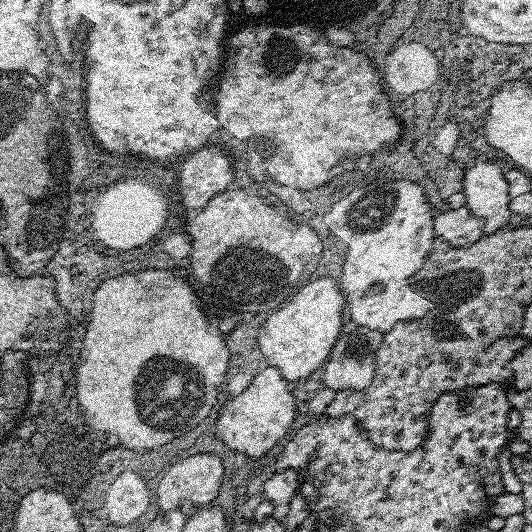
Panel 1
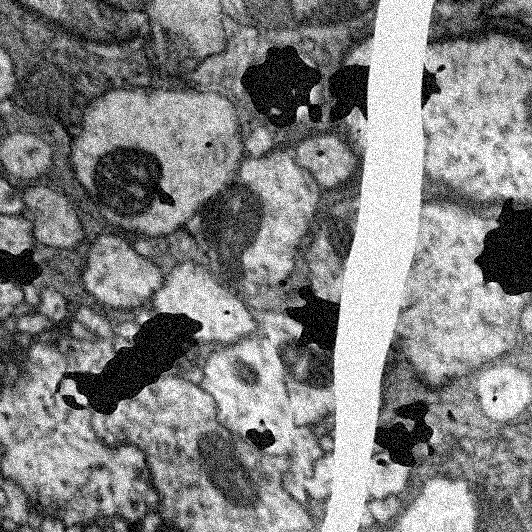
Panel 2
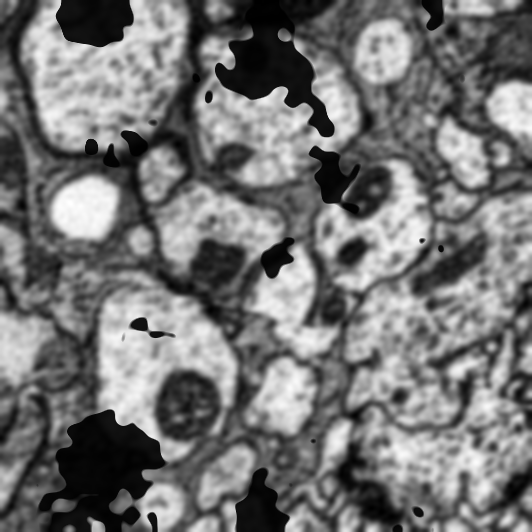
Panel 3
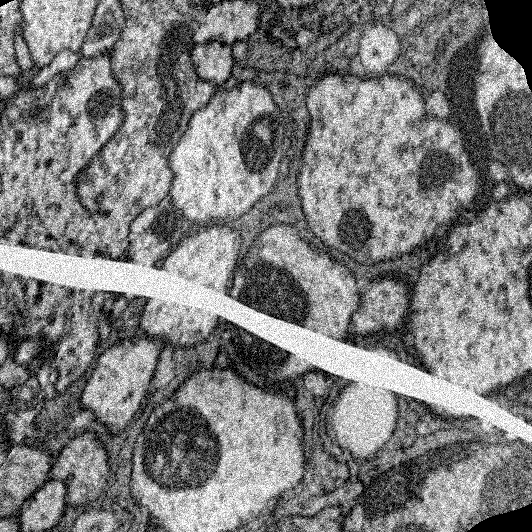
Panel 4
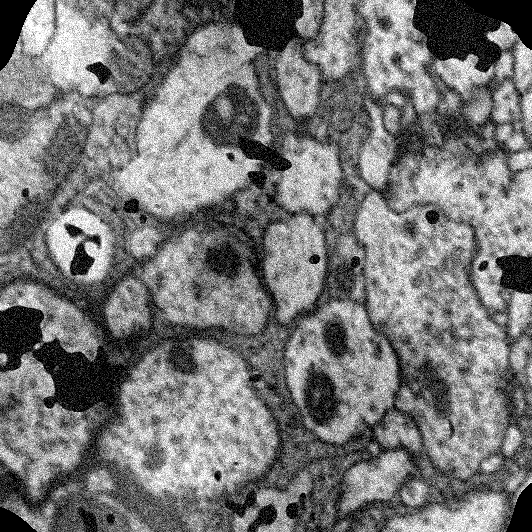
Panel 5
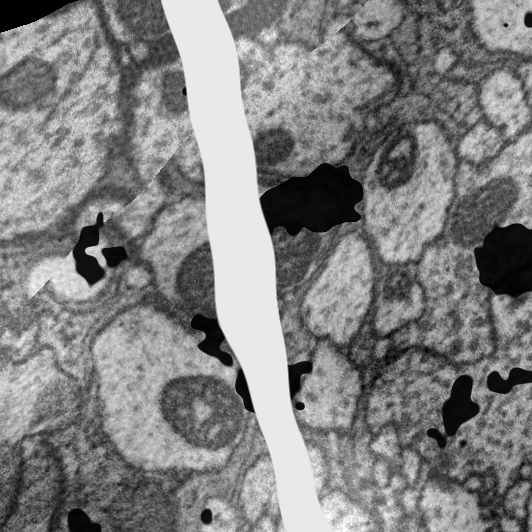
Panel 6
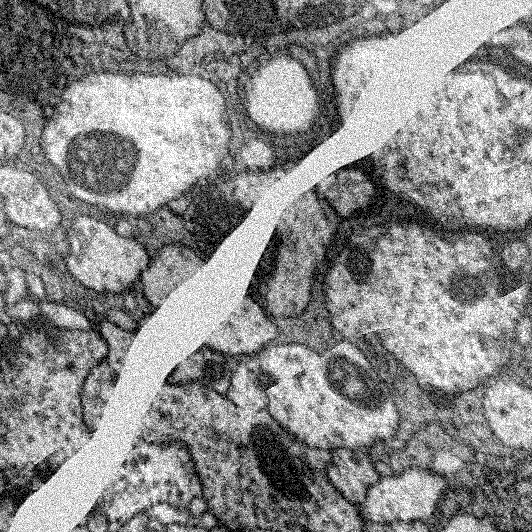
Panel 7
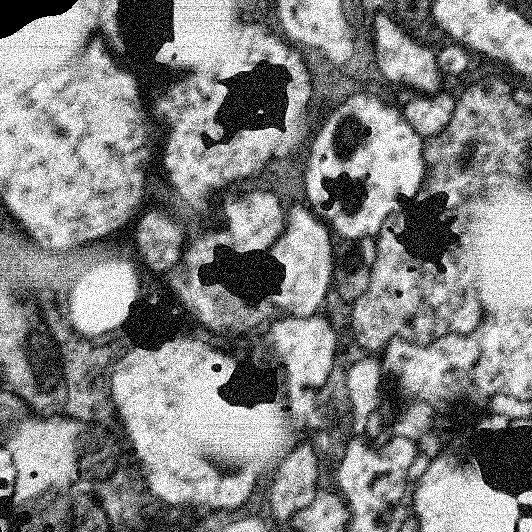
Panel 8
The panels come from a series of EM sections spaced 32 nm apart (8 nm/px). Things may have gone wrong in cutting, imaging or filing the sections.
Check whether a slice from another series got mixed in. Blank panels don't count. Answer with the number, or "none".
none

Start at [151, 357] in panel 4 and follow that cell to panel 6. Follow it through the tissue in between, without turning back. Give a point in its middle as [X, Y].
[326, 396]

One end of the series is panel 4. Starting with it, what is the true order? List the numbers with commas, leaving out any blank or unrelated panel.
4, 6, 1, 2, 7, 3, 5, 8

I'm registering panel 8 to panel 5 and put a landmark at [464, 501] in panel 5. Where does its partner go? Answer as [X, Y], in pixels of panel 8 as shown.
[504, 59]

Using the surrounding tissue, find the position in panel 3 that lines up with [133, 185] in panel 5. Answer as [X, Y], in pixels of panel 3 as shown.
[136, 299]

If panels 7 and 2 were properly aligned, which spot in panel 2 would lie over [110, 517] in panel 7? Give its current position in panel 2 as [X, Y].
[65, 523]

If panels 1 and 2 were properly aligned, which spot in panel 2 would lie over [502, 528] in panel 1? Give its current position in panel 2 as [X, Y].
[31, 528]

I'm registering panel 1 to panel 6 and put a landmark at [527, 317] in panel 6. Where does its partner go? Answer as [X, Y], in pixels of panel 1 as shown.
[459, 429]

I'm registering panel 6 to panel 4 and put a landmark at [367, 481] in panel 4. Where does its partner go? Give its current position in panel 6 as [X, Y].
[39, 307]

